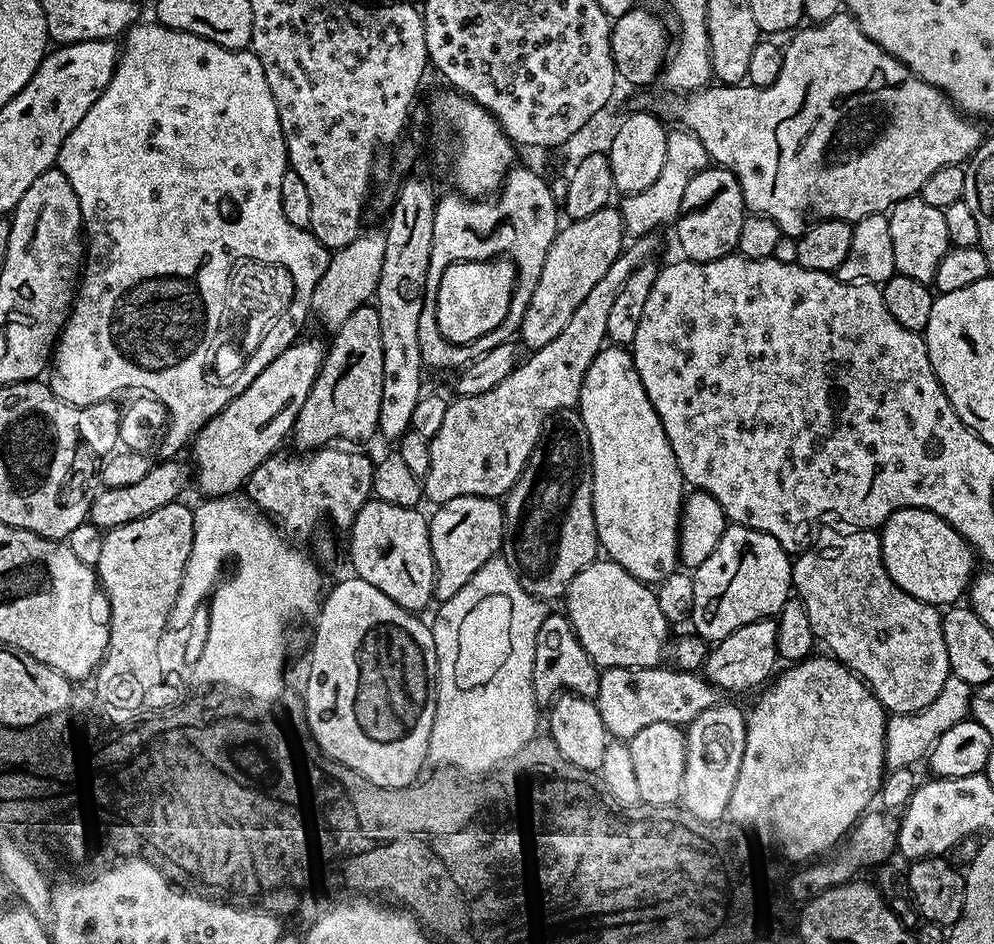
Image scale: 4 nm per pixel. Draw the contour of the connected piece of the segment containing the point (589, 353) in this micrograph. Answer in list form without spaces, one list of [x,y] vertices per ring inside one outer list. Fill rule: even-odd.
[[[656,234],[635,237],[635,239],[621,251],[619,258],[614,262],[614,266],[610,266],[610,270],[606,270],[606,274],[602,274],[602,279],[590,289],[590,294],[586,294],[586,298],[582,298],[582,306],[578,306],[574,310],[574,314],[570,314],[570,322],[566,326],[566,330],[562,330],[562,334],[558,334],[558,338],[554,338],[554,342],[546,342],[546,346],[535,349],[535,351],[529,355],[532,356],[529,360],[527,357],[523,362],[517,364],[514,371],[509,374],[508,377],[502,382],[498,382],[498,386],[494,386],[494,390],[486,390],[486,394],[461,396],[453,399],[451,403],[449,403],[448,409],[446,410],[446,419],[442,422],[441,429],[438,430],[436,436],[433,436],[432,439],[428,441],[428,445],[430,446],[430,470],[422,478],[425,497],[427,497],[429,501],[432,499],[434,502],[433,505],[439,506],[450,502],[450,498],[462,498],[463,496],[491,496],[493,498],[503,498],[507,496],[508,492],[514,486],[514,482],[518,482],[518,478],[522,474],[522,470],[526,466],[526,462],[530,458],[534,446],[538,442],[540,431],[546,422],[546,418],[552,415],[553,412],[561,412],[564,408],[575,409],[577,405],[579,405],[582,378],[586,378],[586,370],[590,370],[590,362],[594,362],[594,358],[600,353],[600,349],[605,347],[606,341],[608,340],[606,322],[610,315],[610,306],[614,306],[614,298],[618,298],[618,290],[622,290],[623,284],[626,283],[626,278],[630,278],[630,274],[634,274],[634,270],[638,266],[647,264],[653,259],[652,255],[655,254],[656,247],[660,244],[660,238],[661,237]]]

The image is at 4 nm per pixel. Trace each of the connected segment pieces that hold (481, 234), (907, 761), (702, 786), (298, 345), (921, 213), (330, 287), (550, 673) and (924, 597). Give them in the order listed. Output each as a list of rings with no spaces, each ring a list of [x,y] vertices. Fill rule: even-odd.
[[[513,167],[504,178],[499,192],[491,198],[472,198],[459,194],[441,195],[434,214],[434,246],[430,246],[430,270],[426,274],[426,298],[418,321],[418,346],[422,350],[425,369],[463,369],[483,352],[489,352],[499,344],[509,343],[519,333],[530,298],[542,278],[542,266],[546,266],[546,254],[558,231],[558,196],[536,172],[528,168]],[[507,254],[516,265],[516,288],[510,298],[506,318],[492,332],[469,344],[452,344],[442,336],[436,317],[436,299],[443,271],[454,263],[488,261]]]
[[[948,675],[946,686],[942,686],[942,694],[917,712],[907,714],[896,714],[885,723],[884,726],[884,762],[889,769],[912,768],[916,763],[923,761],[932,747],[936,745],[936,740],[950,726],[958,726],[958,722],[969,719],[972,710],[973,685],[962,682],[962,678]]]
[[[717,703],[710,710],[702,710],[698,718],[694,718],[686,728],[686,766],[680,787],[680,800],[684,811],[694,814],[694,818],[720,822],[725,819],[730,802],[730,794],[734,790],[734,782],[738,782],[738,770],[742,766],[742,750],[746,750],[745,709],[735,708],[732,704]]]
[[[301,338],[296,341],[293,347],[288,348],[246,390],[242,390],[240,396],[235,396],[227,406],[214,418],[210,418],[195,433],[196,441],[192,444],[192,452],[196,455],[196,468],[194,464],[194,484],[204,491],[203,495],[208,498],[219,498],[222,496],[232,496],[236,491],[243,489],[251,469],[262,466],[266,459],[266,454],[272,454],[281,447],[284,439],[289,439],[290,430],[295,429],[296,419],[302,410],[302,402],[306,402],[306,394],[314,386],[314,378],[318,378],[320,368],[324,364],[324,354],[326,351],[325,341],[307,340]]]
[[[919,195],[907,196],[890,209],[887,217],[897,273],[906,278],[914,278],[914,282],[931,285],[935,281],[938,266],[950,247],[943,208],[922,202]]]
[[[361,231],[350,246],[335,249],[329,255],[326,274],[322,274],[318,286],[314,286],[311,315],[315,319],[317,316],[329,330],[342,327],[346,318],[350,318],[354,310],[365,307],[378,290],[378,278],[382,278],[382,258],[386,258],[386,238],[383,231],[368,231]]]
[[[545,615],[542,626],[538,626],[538,634],[534,642],[534,674],[532,685],[537,701],[555,701],[561,694],[587,696],[595,698],[598,694],[598,682],[601,669],[589,658],[586,650],[582,650],[582,642],[574,634],[574,626],[570,626],[567,615]]]
[[[899,508],[879,529],[880,549],[882,550],[882,562],[886,566],[886,574],[906,594],[918,598],[922,602],[933,606],[952,606],[957,603],[959,596],[967,593],[973,579],[972,567],[978,564],[972,547],[956,533],[954,526],[950,526],[938,514],[927,512],[921,508]]]

